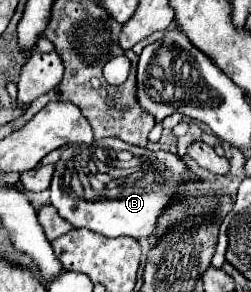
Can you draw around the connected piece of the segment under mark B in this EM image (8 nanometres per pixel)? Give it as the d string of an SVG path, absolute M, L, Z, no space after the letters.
M115 137L93 141L91 145L69 145L63 149L55 173L51 179L51 205L57 209L57 213L69 221L75 229L89 229L93 233L105 235L105 237L149 237L155 231L157 215L171 203L171 195L183 185L183 177L187 177L189 171L185 163L165 151L149 151L141 149L129 143L121 143Z

